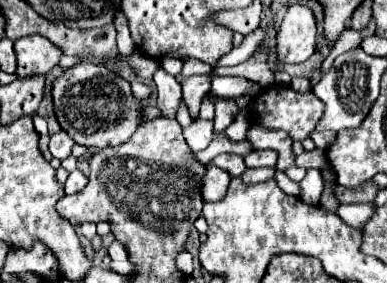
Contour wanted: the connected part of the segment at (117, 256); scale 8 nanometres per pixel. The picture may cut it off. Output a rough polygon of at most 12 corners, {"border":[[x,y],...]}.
{"border":[[114,240],[108,248],[113,261],[129,259],[125,247]]}

